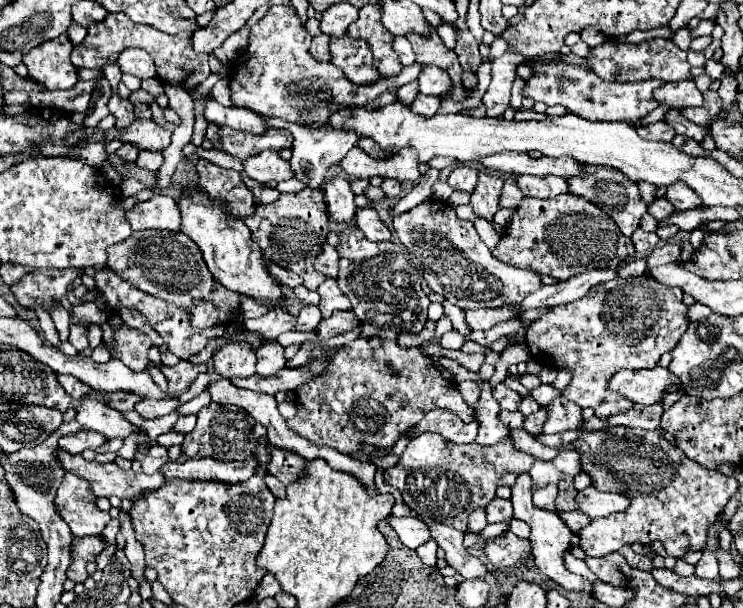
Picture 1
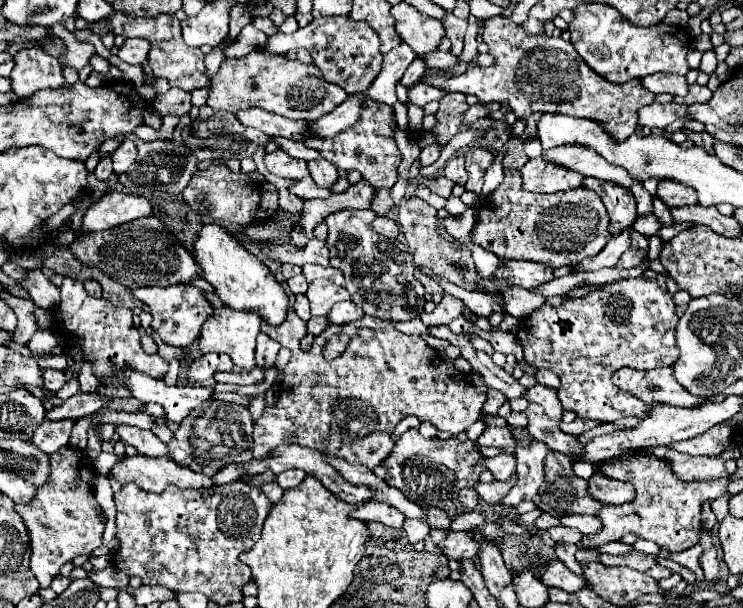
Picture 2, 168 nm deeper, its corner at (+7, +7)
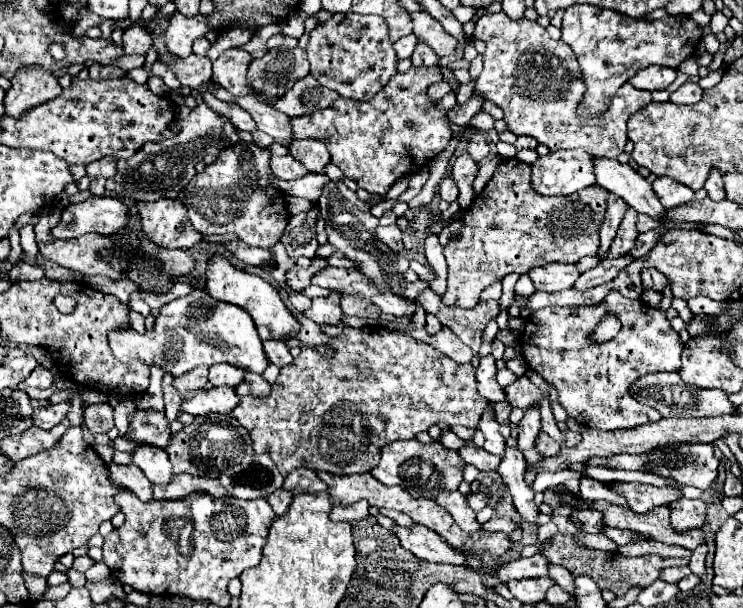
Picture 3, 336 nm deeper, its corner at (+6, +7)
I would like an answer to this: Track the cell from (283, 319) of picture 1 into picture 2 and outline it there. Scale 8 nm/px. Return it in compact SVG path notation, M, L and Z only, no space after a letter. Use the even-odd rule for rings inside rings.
M293 310L281 326L273 328L267 322L261 324L261 332L289 348L293 356L283 368L285 376L275 404L267 406L261 418L255 420L255 460L267 458L279 444L289 442L373 470L389 456L393 448L393 430L405 416L417 416L419 422L429 422L437 430L445 430L453 436L465 432L481 418L487 394L477 392L453 364L445 362L443 356L419 336L407 336L387 320L363 316L351 324L331 324L315 336L313 348L303 352L299 344L307 334L306 326ZM359 328L369 328L375 336L371 340L361 340ZM341 332L351 338L349 348L343 356L327 362L323 358L323 346L333 334Z

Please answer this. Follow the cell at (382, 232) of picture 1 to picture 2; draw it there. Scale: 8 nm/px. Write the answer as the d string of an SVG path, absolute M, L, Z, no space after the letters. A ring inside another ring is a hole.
M379 216L379 218L375 218L375 222L373 222L373 230L375 230L377 234L383 234L383 236L391 238L391 240L399 236L399 228L397 228L395 220L393 220L393 218L387 218L387 216Z

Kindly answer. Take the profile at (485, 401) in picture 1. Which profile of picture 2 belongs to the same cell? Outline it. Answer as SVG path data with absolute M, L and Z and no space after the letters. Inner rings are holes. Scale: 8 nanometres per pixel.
M487 426L477 442L485 444L485 446L495 446L495 448L507 452L507 454L515 454L515 440L513 440L513 436L507 428Z

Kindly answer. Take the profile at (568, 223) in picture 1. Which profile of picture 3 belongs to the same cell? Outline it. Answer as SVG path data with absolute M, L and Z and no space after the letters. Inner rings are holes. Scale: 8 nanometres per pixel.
M516 158L502 160L494 170L492 180L480 194L476 194L474 202L470 204L462 220L462 228L454 238L448 238L448 244L444 246L444 256L448 260L448 288L442 296L442 302L446 306L472 308L478 304L480 292L486 286L502 280L506 274L524 274L528 268L550 262L576 264L584 256L596 256L600 248L598 230L606 214L606 196L608 192L604 192L604 188L598 184L574 192L572 196L540 196L530 188L530 164L518 162Z

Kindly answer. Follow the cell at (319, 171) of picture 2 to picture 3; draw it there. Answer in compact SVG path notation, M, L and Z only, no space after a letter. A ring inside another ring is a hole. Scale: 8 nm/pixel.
M294 140L290 146L290 154L298 158L308 168L308 172L316 172L316 174L322 174L326 164L332 160L326 144L320 140L318 142L316 140L298 140L298 142Z

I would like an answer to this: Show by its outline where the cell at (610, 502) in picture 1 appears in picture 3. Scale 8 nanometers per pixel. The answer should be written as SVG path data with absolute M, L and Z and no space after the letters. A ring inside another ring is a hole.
M610 482L608 488L622 496L634 512L648 512L654 506L668 506L672 500L682 498L682 492L676 488L656 488L638 482Z

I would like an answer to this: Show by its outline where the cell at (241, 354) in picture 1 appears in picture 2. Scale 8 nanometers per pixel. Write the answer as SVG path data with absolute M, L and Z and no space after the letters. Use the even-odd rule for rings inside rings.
M203 354L199 358L195 358L189 364L189 382L191 384L207 384L211 382L215 372L229 372L233 368L233 362L229 360L229 356L223 354Z

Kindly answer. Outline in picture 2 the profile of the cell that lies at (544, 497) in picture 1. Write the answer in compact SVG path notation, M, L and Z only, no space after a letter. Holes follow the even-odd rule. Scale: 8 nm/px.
M529 436L529 446L517 446L517 474L519 480L517 484L507 492L507 496L503 498L503 506L517 506L521 500L531 500L537 492L539 486L545 478L543 472L543 458L547 454L547 444L535 440L533 436Z

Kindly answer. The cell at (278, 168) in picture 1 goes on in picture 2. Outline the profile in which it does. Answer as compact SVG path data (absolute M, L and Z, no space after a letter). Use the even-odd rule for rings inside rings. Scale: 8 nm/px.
M275 150L271 154L265 154L265 166L271 174L281 176L281 178L291 178L291 180L301 180L309 176L305 160L291 158L283 150Z

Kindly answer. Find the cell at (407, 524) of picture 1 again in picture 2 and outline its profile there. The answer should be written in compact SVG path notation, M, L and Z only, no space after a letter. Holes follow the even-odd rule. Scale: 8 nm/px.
M371 500L367 504L357 506L357 510L351 512L351 518L363 520L363 522L373 522L375 520L375 522L381 522L381 524L387 524L387 526L393 526L393 528L401 528L405 516L397 508L393 508L389 504Z

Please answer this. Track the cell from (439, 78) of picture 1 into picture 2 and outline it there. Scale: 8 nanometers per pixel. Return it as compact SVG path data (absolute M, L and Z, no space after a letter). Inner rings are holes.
M493 16L485 20L485 30L483 30L483 42L489 46L489 54L495 56L495 64L489 68L469 68L465 74L455 76L445 80L445 72L441 72L435 78L427 78L425 82L431 86L437 86L445 92L463 92L463 94L473 94L479 98L479 102L499 102L499 104L511 104L511 110L515 116L523 122L533 112L559 112L575 118L589 118L589 120L599 120L603 124L605 132L611 132L615 140L627 140L635 128L637 128L637 110L645 104L651 104L655 96L647 92L639 80L631 80L625 84L609 84L603 80L599 74L595 74L583 60L577 56L573 44L569 40L563 40L561 36L547 36L545 32L529 36L521 24L515 24L511 18L505 16Z

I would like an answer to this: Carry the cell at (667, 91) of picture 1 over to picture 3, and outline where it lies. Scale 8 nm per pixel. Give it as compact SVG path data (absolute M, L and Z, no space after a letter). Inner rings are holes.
M652 66L652 68L644 68L644 70L636 72L636 76L630 80L630 84L652 92L652 90L666 90L674 82L674 78L676 78L674 68Z

